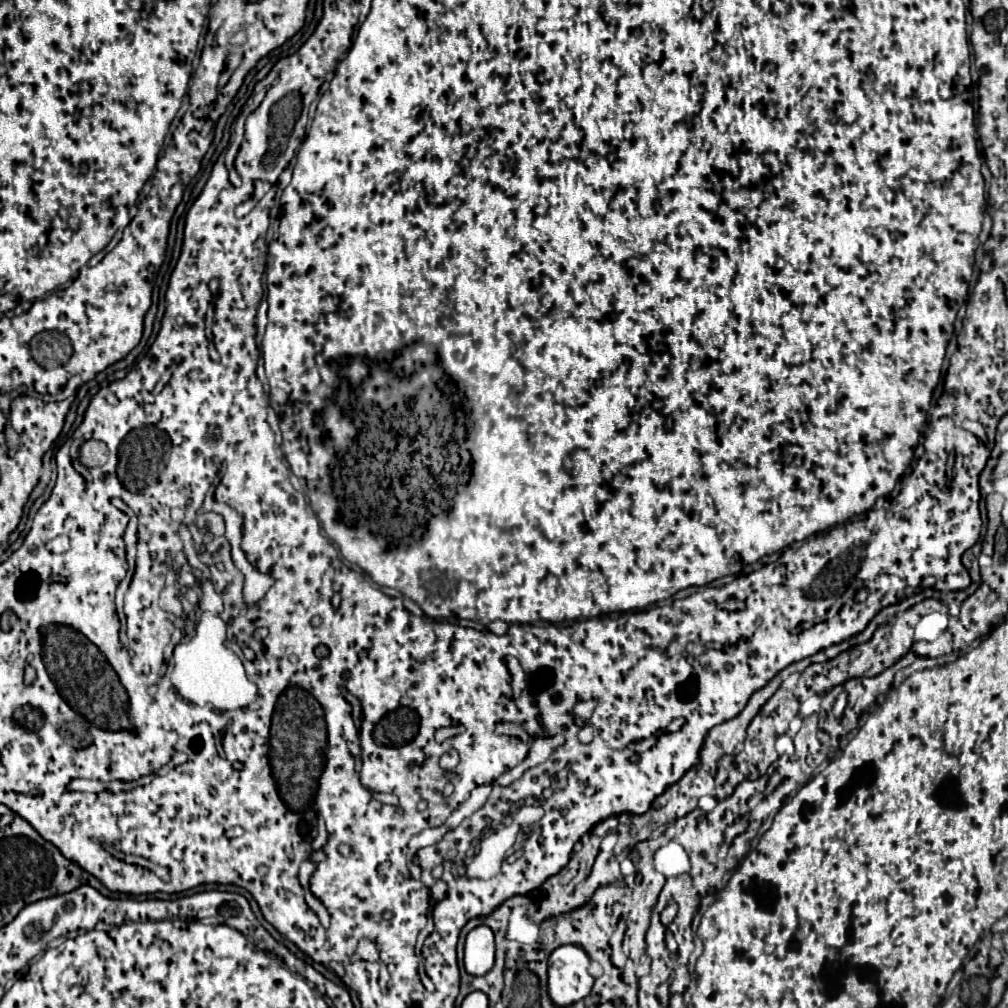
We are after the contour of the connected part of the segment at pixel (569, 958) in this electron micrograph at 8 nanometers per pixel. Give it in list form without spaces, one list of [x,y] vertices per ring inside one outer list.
[[[565,944],[549,956],[549,996],[555,1004],[573,1004],[591,992],[589,956],[577,944]]]

